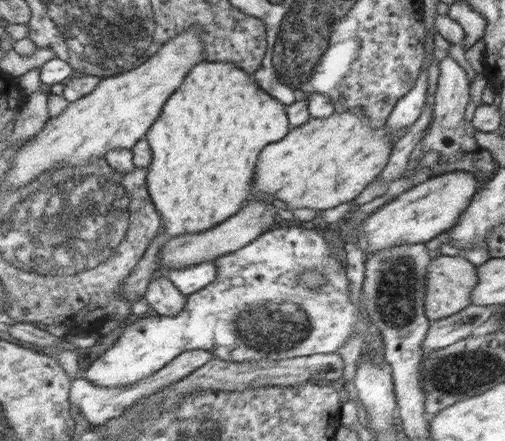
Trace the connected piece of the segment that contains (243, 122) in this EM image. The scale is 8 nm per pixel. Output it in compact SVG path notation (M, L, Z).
M201 62L190 71L183 87L167 100L158 121L146 139L153 151L148 169L148 191L162 215L167 238L208 231L235 215L253 194L259 157L271 143L286 138L290 126L284 105L267 93L254 78L236 63Z

